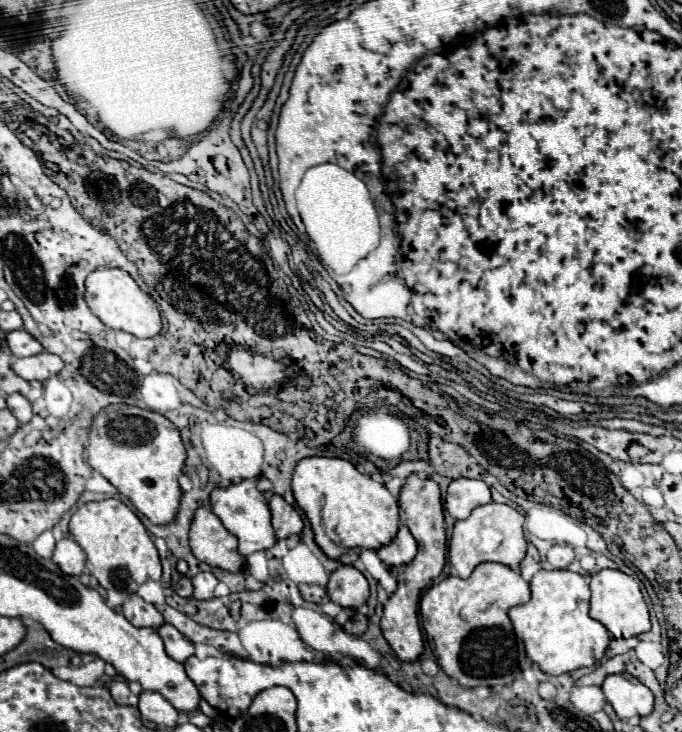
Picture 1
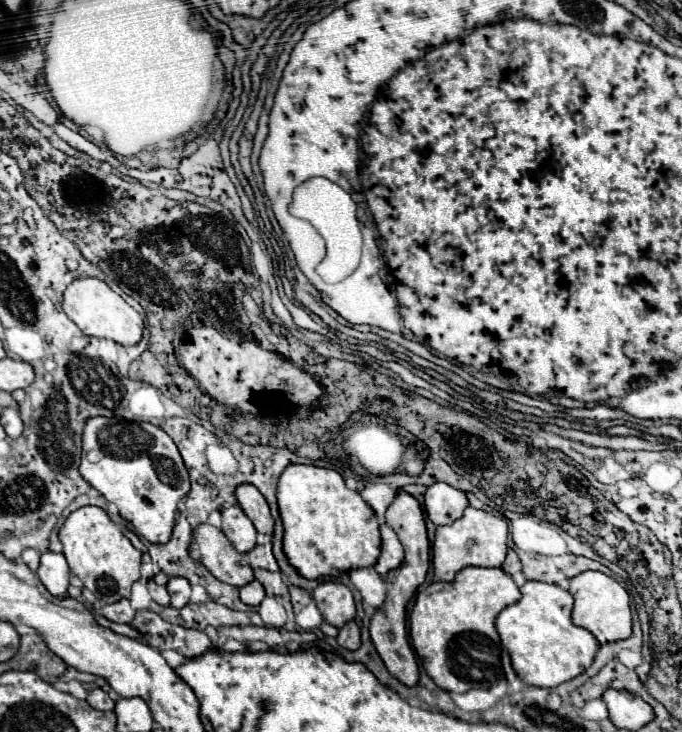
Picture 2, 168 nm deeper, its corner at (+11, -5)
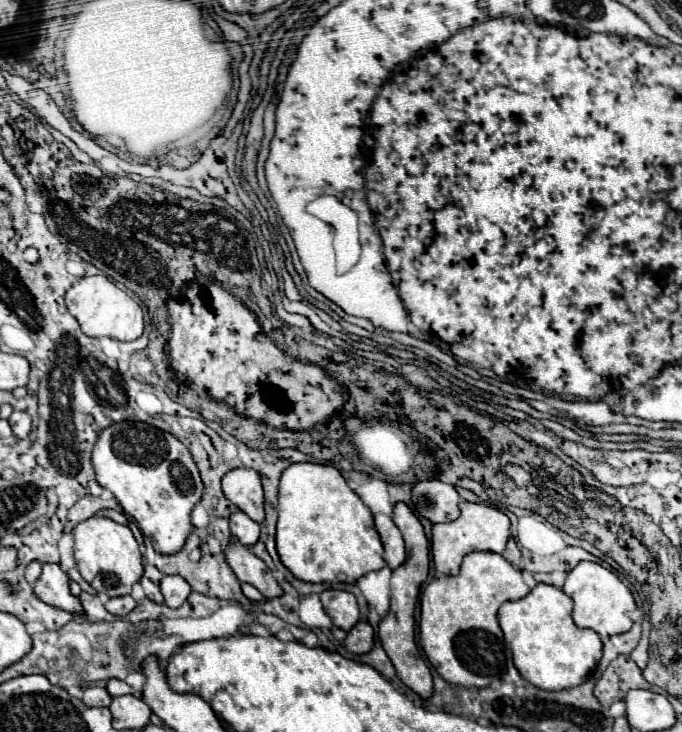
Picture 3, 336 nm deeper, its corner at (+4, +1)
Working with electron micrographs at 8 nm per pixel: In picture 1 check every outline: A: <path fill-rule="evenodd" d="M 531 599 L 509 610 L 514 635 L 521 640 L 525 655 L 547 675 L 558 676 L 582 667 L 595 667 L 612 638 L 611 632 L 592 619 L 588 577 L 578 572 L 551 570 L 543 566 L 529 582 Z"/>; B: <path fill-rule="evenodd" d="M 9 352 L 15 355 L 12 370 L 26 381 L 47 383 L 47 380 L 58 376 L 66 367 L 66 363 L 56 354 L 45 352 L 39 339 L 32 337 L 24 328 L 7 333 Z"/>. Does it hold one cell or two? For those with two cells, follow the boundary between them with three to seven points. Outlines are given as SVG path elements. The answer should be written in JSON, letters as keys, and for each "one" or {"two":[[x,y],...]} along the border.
{"A":"one","B":{"two":[[44,352],[29,355],[15,358]]}}

